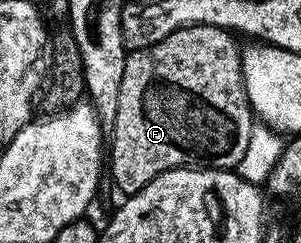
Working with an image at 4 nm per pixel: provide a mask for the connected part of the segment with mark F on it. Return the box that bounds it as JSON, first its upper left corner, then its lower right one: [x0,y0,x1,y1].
[108,26,256,197]

